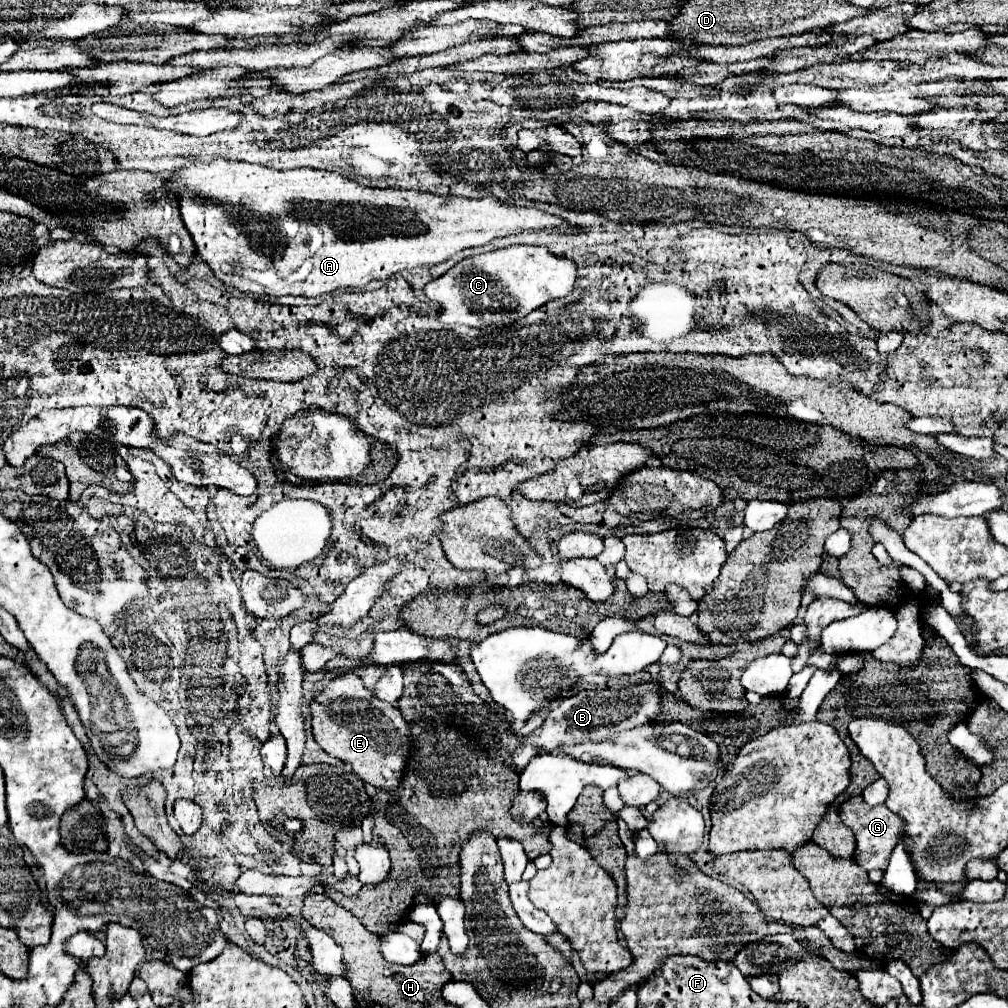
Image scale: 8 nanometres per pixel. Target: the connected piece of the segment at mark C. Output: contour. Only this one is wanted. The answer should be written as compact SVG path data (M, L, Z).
M511 245L459 261L445 275L425 285L425 295L439 303L439 319L445 325L469 325L477 329L511 325L551 299L565 297L575 287L575 263L551 255L545 247Z

